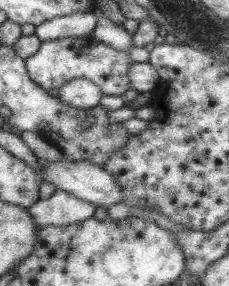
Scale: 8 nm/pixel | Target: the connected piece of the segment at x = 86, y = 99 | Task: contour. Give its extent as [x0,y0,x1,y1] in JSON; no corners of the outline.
[54,79,102,109]

